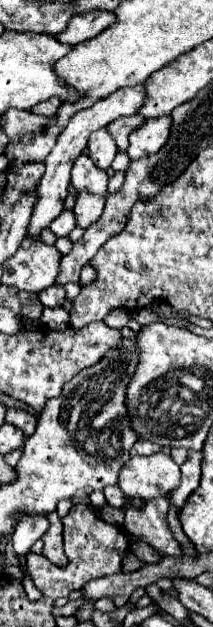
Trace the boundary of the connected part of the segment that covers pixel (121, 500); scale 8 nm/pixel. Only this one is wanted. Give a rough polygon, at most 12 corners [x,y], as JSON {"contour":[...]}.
{"contour":[[107,486],[103,494],[107,504],[125,506],[125,494],[119,486]]}

